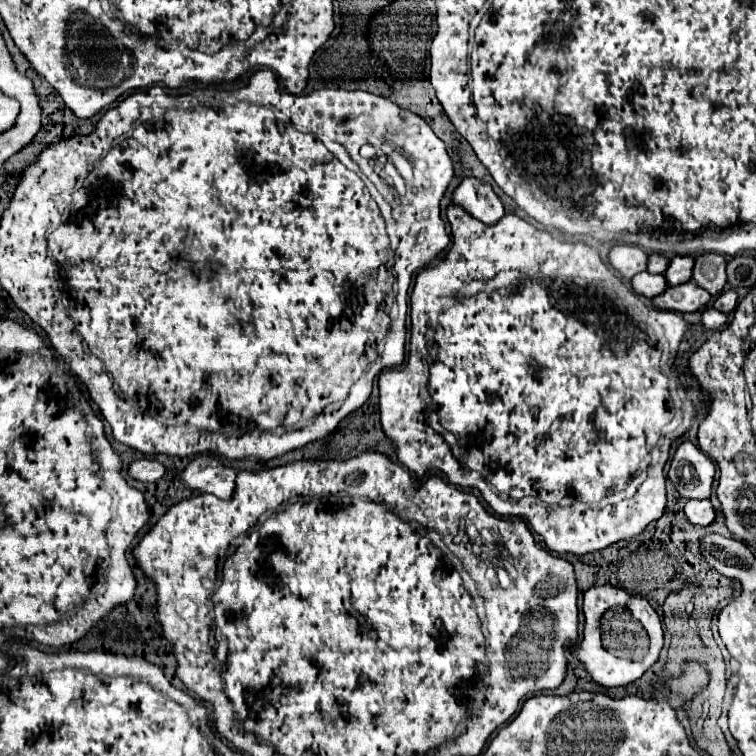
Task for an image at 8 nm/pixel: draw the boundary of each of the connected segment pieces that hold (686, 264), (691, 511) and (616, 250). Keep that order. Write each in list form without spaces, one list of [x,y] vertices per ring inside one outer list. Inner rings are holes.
[[[674,256],[670,260],[670,268],[666,270],[666,280],[670,286],[684,284],[692,278],[692,268],[694,268],[694,258],[692,256]]]
[[[690,500],[686,502],[686,516],[696,526],[710,526],[716,520],[716,508],[710,504],[710,500]]]
[[[620,244],[610,250],[610,264],[616,272],[622,274],[624,280],[632,280],[638,272],[646,270],[648,264],[648,252],[644,252],[640,246],[628,246]]]

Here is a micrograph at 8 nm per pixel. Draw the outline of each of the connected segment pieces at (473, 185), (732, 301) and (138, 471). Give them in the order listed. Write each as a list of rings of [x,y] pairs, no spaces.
[[[472,176],[460,182],[460,186],[452,194],[452,202],[464,206],[484,224],[494,224],[504,216],[504,206],[494,194],[492,186]]]
[[[726,290],[726,292],[722,292],[722,294],[712,302],[714,308],[718,308],[720,312],[726,312],[726,314],[732,314],[734,308],[736,308],[736,304],[738,304],[738,294],[736,294],[736,290]]]
[[[136,460],[130,464],[128,468],[128,474],[134,478],[134,480],[140,480],[140,482],[158,482],[160,478],[164,478],[166,474],[166,468],[156,462],[156,460]]]

